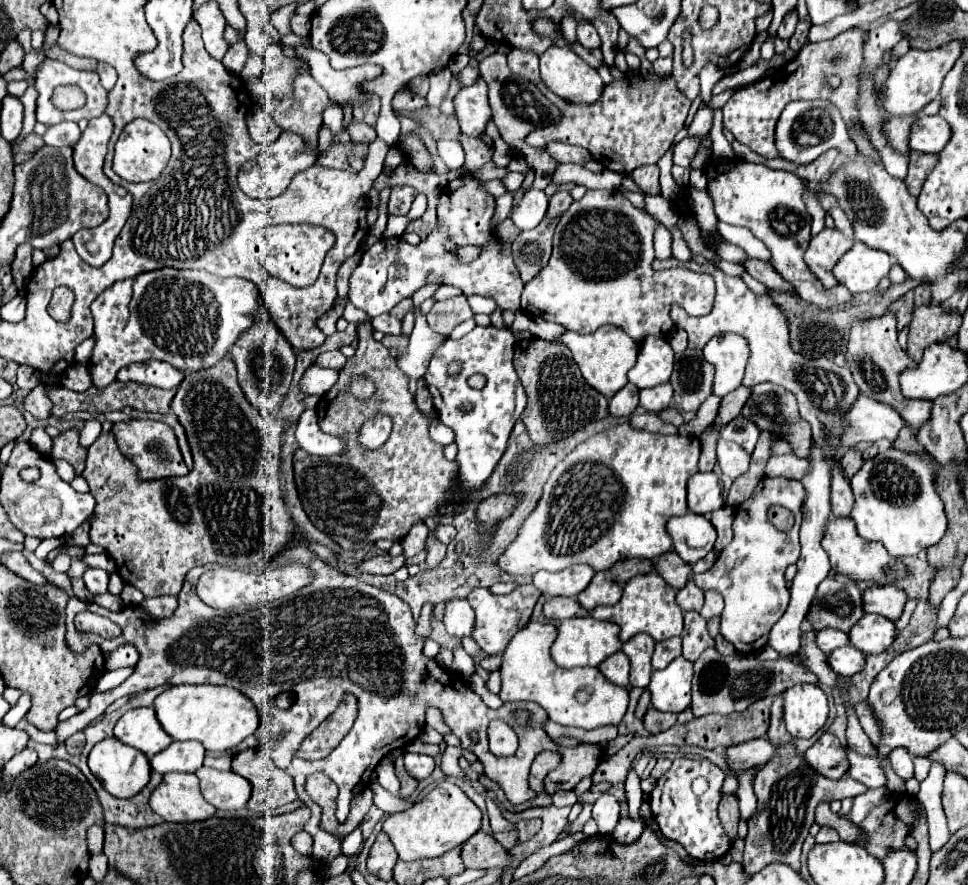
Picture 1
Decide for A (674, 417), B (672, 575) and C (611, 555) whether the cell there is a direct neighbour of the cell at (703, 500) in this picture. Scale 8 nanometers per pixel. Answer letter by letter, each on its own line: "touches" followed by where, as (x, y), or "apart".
A: apart
B: apart
C: touches (686, 490)

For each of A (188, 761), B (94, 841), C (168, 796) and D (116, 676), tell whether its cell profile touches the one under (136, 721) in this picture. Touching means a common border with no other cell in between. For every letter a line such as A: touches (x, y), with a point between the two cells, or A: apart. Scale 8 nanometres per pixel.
A: touches (161, 750)
B: apart
C: apart
D: apart

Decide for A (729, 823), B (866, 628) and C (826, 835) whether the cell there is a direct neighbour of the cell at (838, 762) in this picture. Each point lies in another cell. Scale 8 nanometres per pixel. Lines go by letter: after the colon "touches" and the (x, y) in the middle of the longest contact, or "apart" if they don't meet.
A: apart
B: apart
C: apart

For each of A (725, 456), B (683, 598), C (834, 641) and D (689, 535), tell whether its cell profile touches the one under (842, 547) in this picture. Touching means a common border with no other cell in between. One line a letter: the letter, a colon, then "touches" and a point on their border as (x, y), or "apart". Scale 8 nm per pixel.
A: apart
B: apart
C: apart
D: apart

